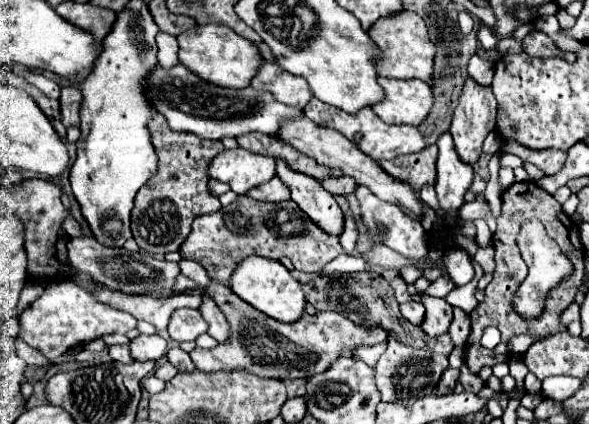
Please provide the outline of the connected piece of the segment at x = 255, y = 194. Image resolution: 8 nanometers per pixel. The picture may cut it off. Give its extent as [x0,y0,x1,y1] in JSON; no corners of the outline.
[247,177,291,203]

